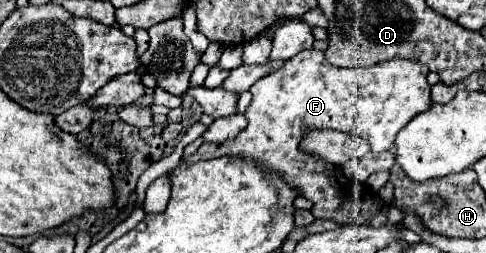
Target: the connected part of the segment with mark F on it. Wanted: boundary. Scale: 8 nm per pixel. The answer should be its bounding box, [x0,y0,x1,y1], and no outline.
[184,50,432,224]

